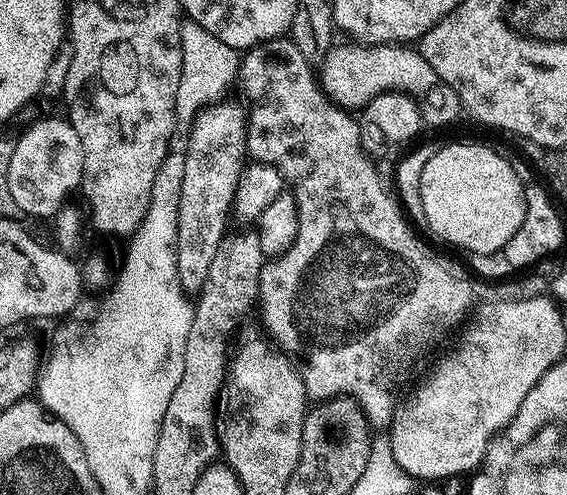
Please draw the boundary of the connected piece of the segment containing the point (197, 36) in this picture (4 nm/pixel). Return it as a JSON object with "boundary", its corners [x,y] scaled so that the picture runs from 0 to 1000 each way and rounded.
{"boundary":[[[328,36],[319,51],[319,113],[323,131],[312,190],[312,244],[319,253],[333,253],[356,216],[388,194],[383,190],[409,160],[413,166],[422,147],[422,103],[407,91],[393,91],[386,75],[365,67],[365,59],[358,59],[358,51],[342,38]]]}

